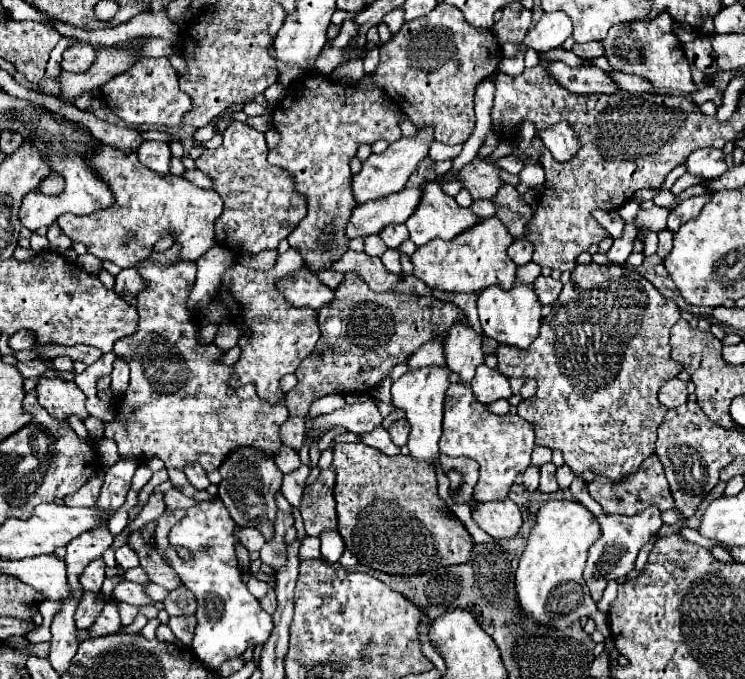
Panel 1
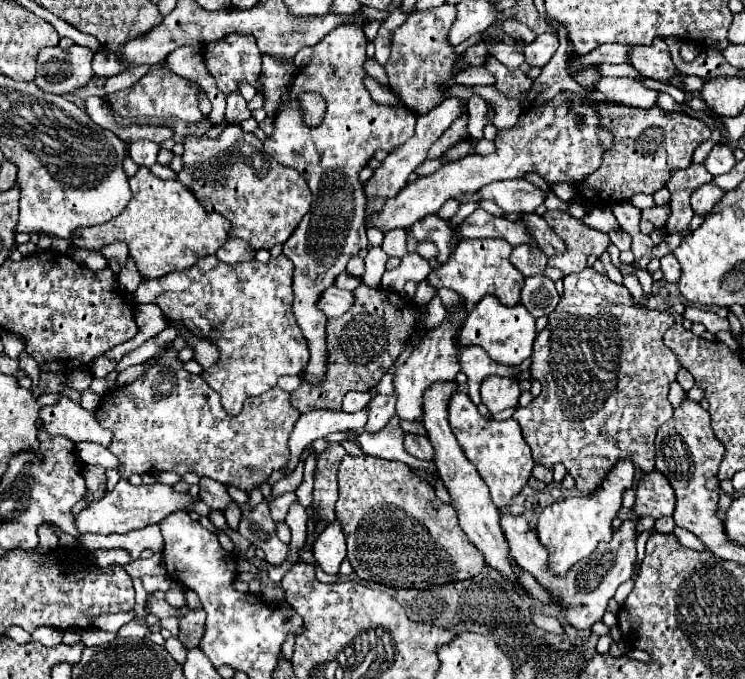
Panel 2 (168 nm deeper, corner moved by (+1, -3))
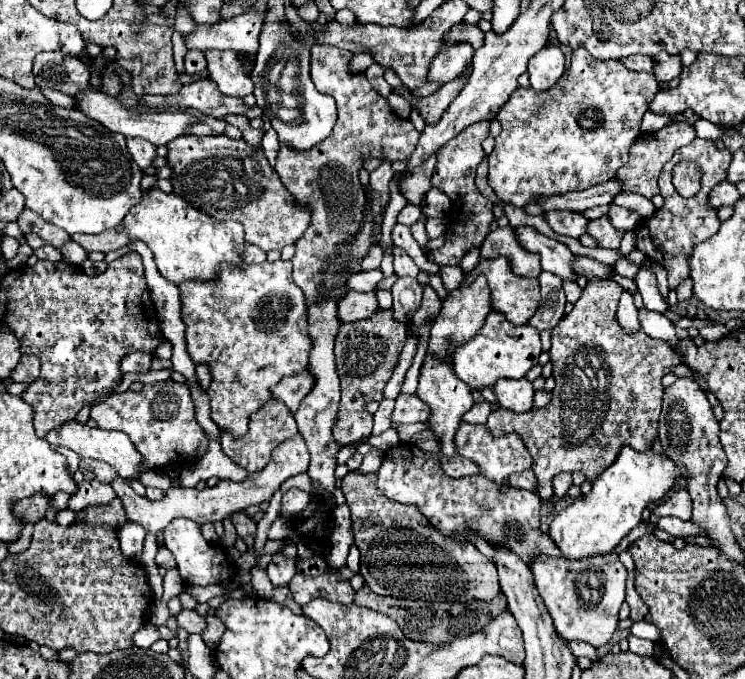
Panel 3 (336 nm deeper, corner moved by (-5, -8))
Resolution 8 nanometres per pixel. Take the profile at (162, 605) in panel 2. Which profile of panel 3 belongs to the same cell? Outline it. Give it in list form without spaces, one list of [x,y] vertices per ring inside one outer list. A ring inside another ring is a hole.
[[[181,610],[177,616],[175,616],[179,628],[185,628],[189,634],[193,632],[201,632],[205,628],[205,618],[199,616],[195,610]]]

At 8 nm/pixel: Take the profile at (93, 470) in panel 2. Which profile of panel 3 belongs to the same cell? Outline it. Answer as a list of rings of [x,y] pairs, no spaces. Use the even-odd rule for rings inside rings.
[[[83,458],[79,462],[79,470],[73,475],[76,483],[81,480],[99,480],[103,484],[109,484],[115,478],[117,478],[117,472],[113,472],[113,468],[109,468],[109,464],[105,464],[101,460],[91,460],[91,458]]]

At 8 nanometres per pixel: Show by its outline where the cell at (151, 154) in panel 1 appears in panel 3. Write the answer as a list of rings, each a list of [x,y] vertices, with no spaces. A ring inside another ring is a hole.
[[[133,138],[133,140],[127,140],[127,148],[133,156],[133,160],[137,162],[137,166],[141,170],[149,168],[157,156],[157,148],[153,144],[149,144],[147,140],[141,140],[141,138]]]

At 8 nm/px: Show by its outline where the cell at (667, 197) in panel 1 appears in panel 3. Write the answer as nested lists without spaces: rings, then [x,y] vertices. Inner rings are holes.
[[[621,192],[615,196],[615,204],[623,206],[623,208],[629,208],[633,212],[637,212],[643,220],[651,218],[655,214],[655,206],[651,200],[639,196],[639,194],[629,194],[629,192]]]

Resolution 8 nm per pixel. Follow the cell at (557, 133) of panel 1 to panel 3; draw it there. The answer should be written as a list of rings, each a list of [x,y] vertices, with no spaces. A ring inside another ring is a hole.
[[[575,48],[569,70],[561,76],[561,80],[553,88],[549,88],[547,92],[535,92],[535,90],[529,90],[529,88],[517,88],[517,92],[513,92],[513,96],[507,100],[505,108],[501,108],[501,112],[497,114],[497,120],[501,122],[503,130],[495,138],[495,150],[489,154],[489,174],[487,174],[489,186],[493,188],[493,192],[497,194],[499,200],[511,202],[513,206],[523,208],[533,200],[533,196],[553,196],[553,194],[563,194],[563,192],[569,192],[569,190],[587,190],[587,188],[591,188],[595,184],[609,182],[615,176],[615,172],[621,166],[627,164],[629,146],[641,134],[641,116],[647,112],[647,104],[653,100],[655,92],[657,92],[657,80],[655,80],[653,74],[631,72],[619,60],[595,60],[593,56],[589,56],[589,52],[585,48]]]

